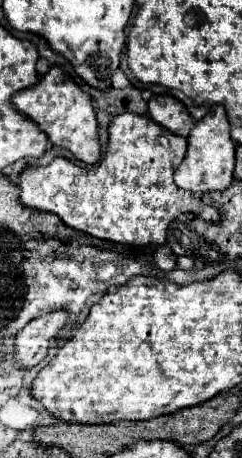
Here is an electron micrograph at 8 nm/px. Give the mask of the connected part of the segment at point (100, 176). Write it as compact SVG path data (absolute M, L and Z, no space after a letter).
M126 112L112 118L108 126L108 148L98 166L78 168L66 158L56 158L50 166L24 170L20 174L20 200L28 208L56 214L66 226L102 240L110 240L126 246L150 246L150 244L160 246L166 240L166 230L170 220L174 220L184 212L192 212L198 218L204 218L208 222L220 220L220 214L216 208L206 206L202 200L194 198L190 192L184 192L174 184L172 176L176 166L182 162L184 154L186 154L184 138L174 136L172 132L166 132L166 128L158 126L150 116L138 116L138 114Z

